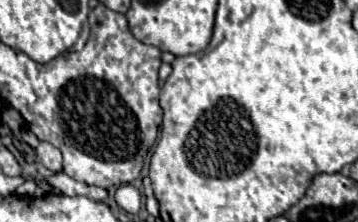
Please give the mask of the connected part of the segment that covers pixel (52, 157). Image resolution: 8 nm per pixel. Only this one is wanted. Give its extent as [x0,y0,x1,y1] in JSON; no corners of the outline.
[35,142,61,172]

